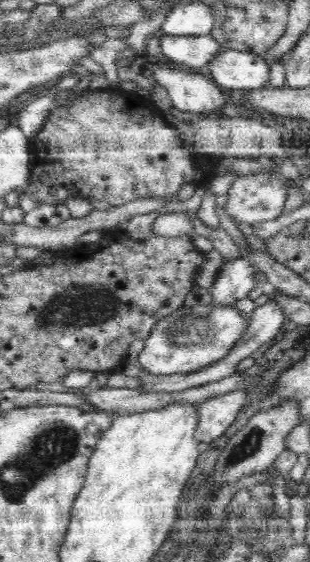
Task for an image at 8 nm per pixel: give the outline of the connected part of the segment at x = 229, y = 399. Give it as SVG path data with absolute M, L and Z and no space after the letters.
M237 388L233 392L208 398L194 406L195 420L197 420L194 429L196 440L214 444L227 429L230 429L247 401L246 390Z

